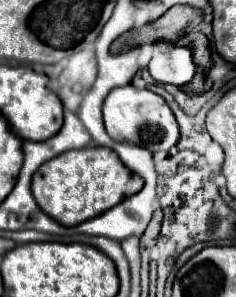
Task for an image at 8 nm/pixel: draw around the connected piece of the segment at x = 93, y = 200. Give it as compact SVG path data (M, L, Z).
M85 147L65 151L37 169L33 175L33 197L37 205L55 221L65 227L79 225L93 219L107 209L121 203L125 197L137 193L143 187L143 179L129 171L117 153L107 147Z

